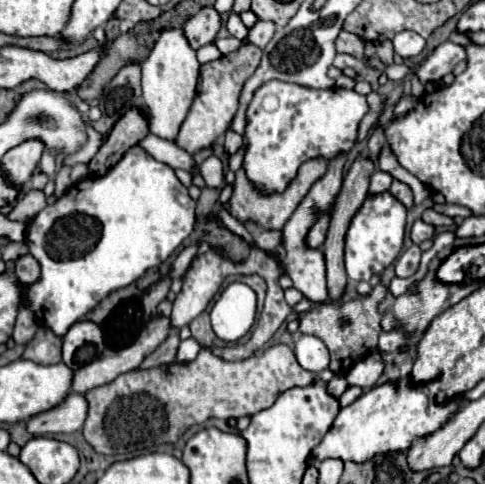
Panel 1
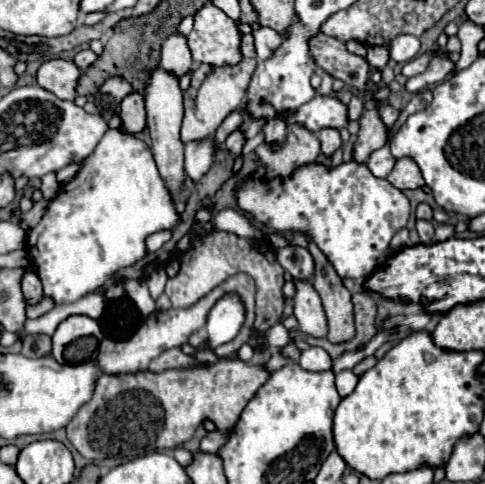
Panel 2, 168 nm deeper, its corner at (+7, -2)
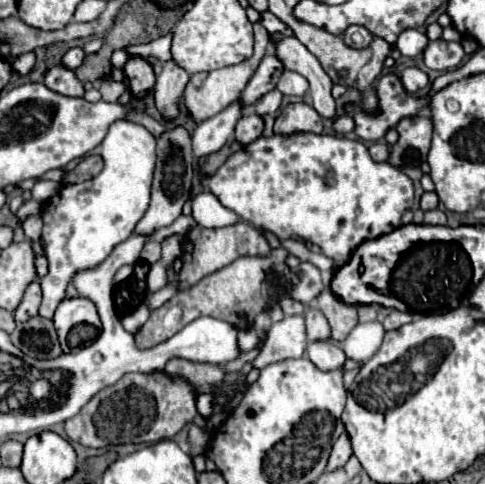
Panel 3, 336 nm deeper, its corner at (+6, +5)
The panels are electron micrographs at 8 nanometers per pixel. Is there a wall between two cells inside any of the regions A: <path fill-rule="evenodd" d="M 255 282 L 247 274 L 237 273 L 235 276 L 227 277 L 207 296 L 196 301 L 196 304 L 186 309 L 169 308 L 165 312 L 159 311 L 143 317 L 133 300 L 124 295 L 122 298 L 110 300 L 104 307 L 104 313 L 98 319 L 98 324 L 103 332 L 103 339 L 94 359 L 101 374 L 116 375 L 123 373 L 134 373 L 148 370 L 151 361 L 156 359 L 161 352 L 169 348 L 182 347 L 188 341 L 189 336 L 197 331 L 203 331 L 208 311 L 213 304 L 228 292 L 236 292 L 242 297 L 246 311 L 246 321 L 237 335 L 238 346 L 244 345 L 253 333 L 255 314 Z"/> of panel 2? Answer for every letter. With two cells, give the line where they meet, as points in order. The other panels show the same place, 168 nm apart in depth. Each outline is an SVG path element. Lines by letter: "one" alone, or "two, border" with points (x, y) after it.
A: two, border (144, 318), (137, 327), (137, 330), (126, 339), (115, 340), (103, 337)

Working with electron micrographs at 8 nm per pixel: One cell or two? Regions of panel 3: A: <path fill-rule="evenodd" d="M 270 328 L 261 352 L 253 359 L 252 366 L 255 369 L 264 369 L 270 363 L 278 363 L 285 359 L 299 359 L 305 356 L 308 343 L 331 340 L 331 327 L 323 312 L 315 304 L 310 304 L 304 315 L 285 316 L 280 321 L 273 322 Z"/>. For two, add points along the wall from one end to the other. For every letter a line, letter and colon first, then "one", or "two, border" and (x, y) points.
A: two, border (304, 315), (305, 333), (308, 342)

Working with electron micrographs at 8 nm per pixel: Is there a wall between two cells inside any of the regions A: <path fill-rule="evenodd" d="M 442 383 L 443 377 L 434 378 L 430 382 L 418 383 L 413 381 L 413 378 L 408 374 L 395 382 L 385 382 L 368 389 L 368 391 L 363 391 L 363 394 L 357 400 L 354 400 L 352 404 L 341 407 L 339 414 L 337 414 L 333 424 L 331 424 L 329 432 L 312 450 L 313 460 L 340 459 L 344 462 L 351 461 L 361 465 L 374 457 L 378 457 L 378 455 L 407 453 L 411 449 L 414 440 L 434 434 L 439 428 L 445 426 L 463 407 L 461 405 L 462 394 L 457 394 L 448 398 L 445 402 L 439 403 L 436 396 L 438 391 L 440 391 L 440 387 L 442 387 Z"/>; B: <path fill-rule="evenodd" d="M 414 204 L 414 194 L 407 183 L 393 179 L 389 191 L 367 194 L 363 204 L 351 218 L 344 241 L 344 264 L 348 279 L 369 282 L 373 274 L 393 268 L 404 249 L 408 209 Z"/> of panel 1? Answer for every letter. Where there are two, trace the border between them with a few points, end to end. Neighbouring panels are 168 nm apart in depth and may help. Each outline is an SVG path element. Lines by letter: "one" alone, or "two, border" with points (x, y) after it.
A: one
B: two, border (387, 191), (390, 191), (408, 208)

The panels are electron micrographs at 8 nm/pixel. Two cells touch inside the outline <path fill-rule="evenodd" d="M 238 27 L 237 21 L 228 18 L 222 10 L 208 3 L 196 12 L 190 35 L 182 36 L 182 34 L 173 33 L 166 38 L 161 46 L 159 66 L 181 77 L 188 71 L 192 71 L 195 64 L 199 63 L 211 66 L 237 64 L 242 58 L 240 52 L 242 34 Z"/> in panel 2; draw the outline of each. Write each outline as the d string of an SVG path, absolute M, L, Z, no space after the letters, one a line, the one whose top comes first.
M211 3L195 14L193 30L187 35L194 64L233 65L242 58L242 34L234 21Z
M173 33L161 46L159 66L181 77L195 67L187 36Z

